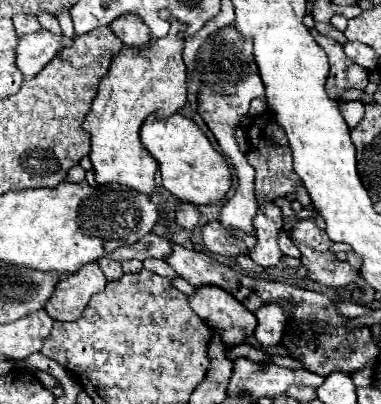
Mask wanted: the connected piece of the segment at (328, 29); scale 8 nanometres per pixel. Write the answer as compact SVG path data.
M316 22L314 24L314 28L320 32L320 34L324 34L324 36L330 36L330 38L334 38L338 44L344 44L346 42L346 38L344 38L344 34L340 32L340 30L336 30L332 24L322 24L322 22Z

